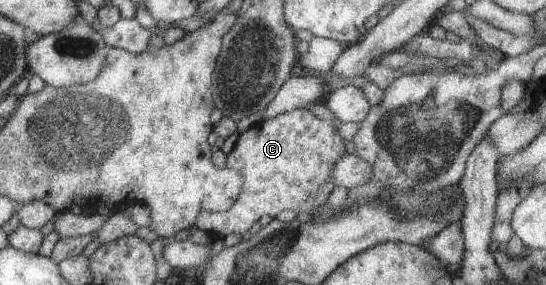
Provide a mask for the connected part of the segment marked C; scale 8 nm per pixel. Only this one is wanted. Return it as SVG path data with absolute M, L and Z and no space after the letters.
M294 109L273 119L259 121L239 136L232 151L227 154L225 167L241 172L243 176L239 199L230 210L221 213L202 211L195 225L219 241L232 232L244 234L246 230L253 231L265 220L274 219L282 210L294 210L298 214L314 211L325 205L330 198L335 187L332 174L334 165L346 154L344 139L338 133L338 125L316 117L307 109Z

